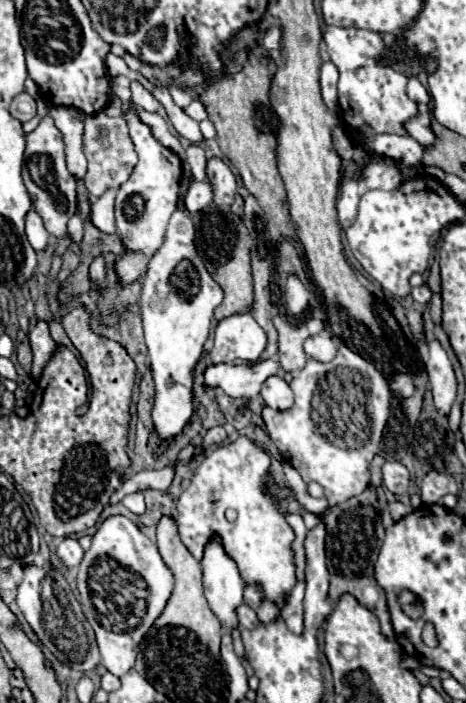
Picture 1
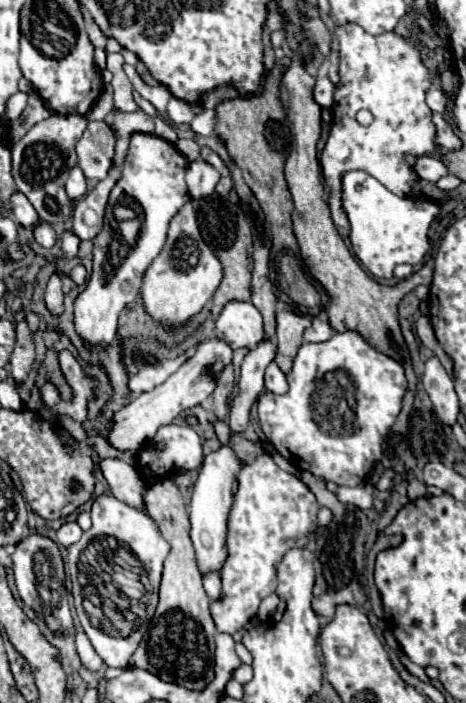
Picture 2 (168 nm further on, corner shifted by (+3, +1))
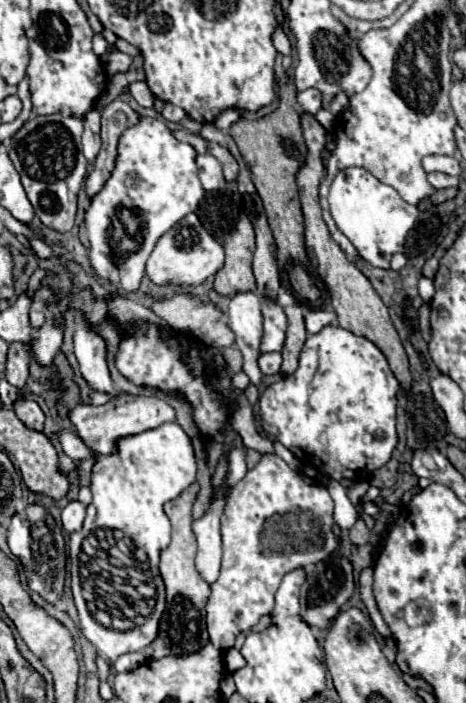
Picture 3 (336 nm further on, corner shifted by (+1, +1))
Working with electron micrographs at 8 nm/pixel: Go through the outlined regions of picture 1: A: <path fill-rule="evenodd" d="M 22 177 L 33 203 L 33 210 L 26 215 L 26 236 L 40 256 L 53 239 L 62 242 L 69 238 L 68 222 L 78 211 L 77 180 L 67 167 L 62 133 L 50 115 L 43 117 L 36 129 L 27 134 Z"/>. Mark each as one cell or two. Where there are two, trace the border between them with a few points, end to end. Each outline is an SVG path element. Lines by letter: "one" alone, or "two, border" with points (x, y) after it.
A: two, border (33, 209), (40, 217), (45, 230), (52, 239)

